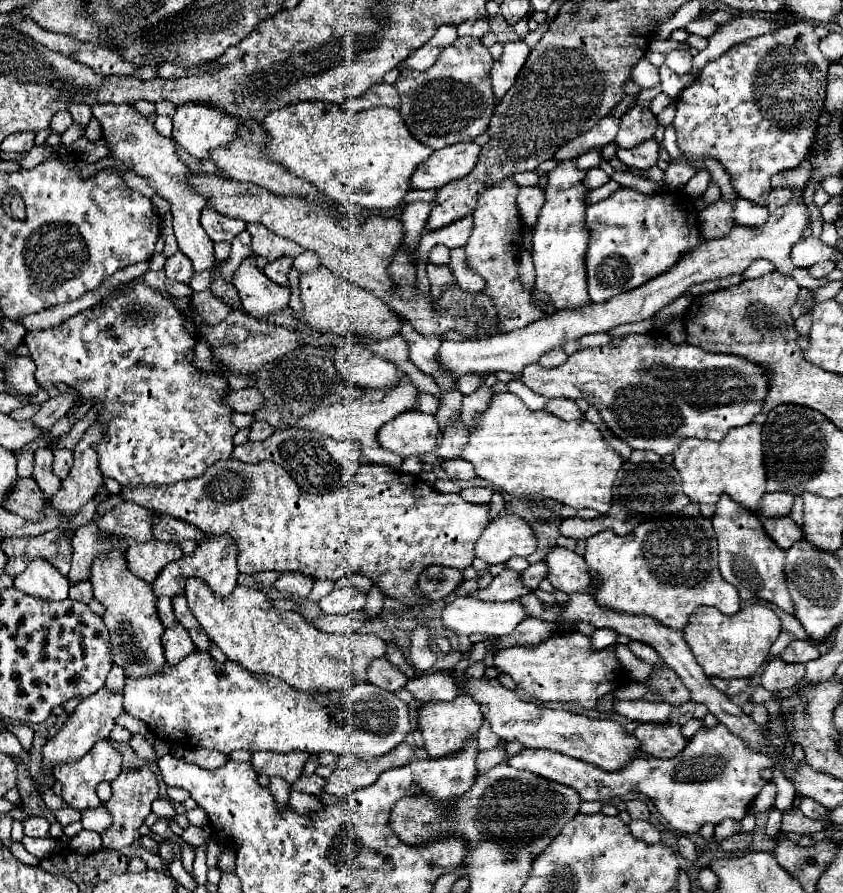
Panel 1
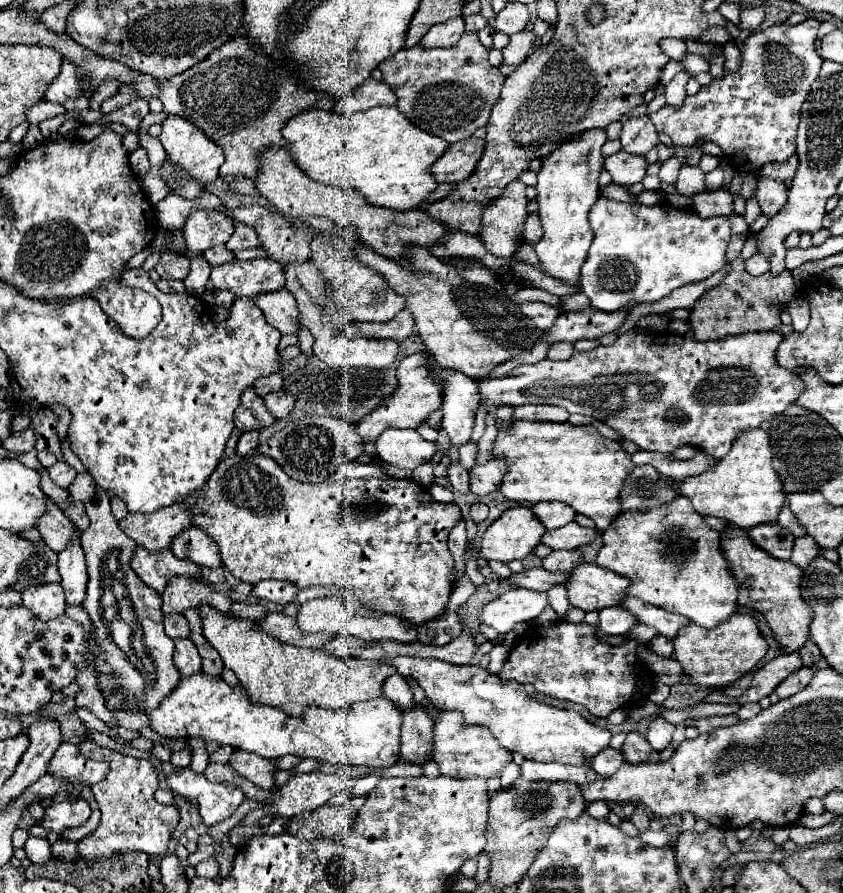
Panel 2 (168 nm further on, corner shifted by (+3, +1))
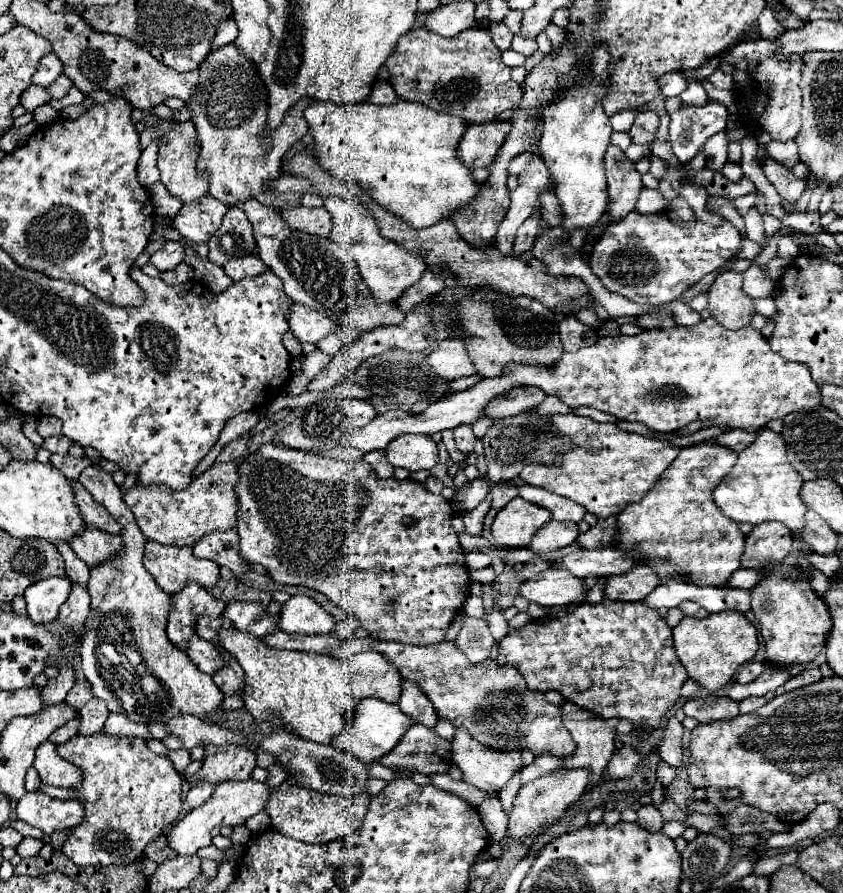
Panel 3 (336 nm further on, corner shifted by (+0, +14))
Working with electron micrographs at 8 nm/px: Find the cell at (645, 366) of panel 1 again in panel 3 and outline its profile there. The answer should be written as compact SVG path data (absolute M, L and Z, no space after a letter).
M713 317L693 325L693 327L671 327L671 329L647 329L639 335L617 335L603 337L595 345L581 347L575 353L563 353L559 361L553 365L525 365L511 363L505 365L503 373L493 379L481 379L473 387L451 395L445 401L433 403L423 413L409 411L389 411L377 415L369 425L349 433L343 437L343 447L355 447L361 451L385 449L387 443L405 433L421 433L433 435L437 431L453 429L461 423L475 423L483 417L489 401L501 397L509 389L517 385L533 385L543 389L547 395L559 397L569 407L595 407L599 411L607 411L617 419L639 421L647 429L655 433L673 433L693 421L709 421L711 425L725 427L729 431L743 429L747 433L755 433L765 427L771 419L783 419L785 415L801 409L815 409L821 403L819 387L811 379L809 367L801 363L785 361L781 355L769 349L769 341L761 335L761 331L749 327L731 331L721 323L713 321Z

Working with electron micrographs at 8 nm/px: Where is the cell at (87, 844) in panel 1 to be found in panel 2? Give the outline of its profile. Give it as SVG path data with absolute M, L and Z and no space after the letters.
M54 842L52 844L52 858L58 860L76 860L76 844L74 842Z

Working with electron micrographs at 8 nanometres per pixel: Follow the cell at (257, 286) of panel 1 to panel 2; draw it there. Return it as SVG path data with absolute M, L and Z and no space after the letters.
M276 290L270 294L258 294L254 298L256 306L264 312L266 322L280 330L282 334L298 334L300 322L298 322L298 308L294 302L294 296L288 290Z

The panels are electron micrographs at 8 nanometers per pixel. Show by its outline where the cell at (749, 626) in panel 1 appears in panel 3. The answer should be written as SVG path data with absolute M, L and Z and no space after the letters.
M721 611L707 615L705 619L683 617L673 629L673 641L679 661L685 665L689 677L709 691L717 691L727 685L735 673L759 651L759 633L755 625L743 615L733 611Z

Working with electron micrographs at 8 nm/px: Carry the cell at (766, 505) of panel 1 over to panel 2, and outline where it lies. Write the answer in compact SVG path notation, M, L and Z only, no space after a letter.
M788 506L782 508L782 512L780 512L780 516L778 516L778 524L784 526L784 528L788 528L788 530L794 534L794 538L802 538L802 536L808 534L806 528L800 524L800 520L792 514L792 510L790 510Z

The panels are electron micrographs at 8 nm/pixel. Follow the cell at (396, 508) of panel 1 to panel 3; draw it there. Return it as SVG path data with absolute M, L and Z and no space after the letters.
M267 443L237 461L237 535L239 553L249 565L263 565L275 583L303 585L325 593L355 617L375 639L431 645L445 637L449 623L469 593L465 551L451 527L453 505L413 479L379 479L365 461L345 463Z

